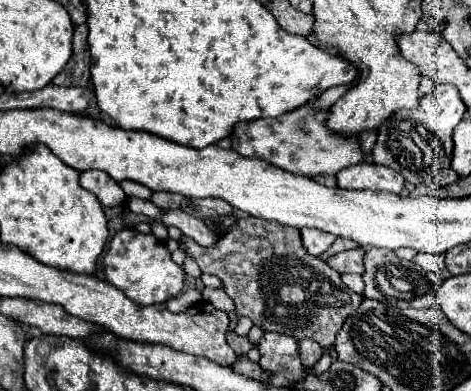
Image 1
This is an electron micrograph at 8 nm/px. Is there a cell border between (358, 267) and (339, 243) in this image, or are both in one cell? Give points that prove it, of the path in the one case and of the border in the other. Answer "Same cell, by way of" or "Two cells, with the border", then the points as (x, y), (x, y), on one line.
Two cells, with the border (326, 261), (334, 254), (339, 254), (359, 246)

